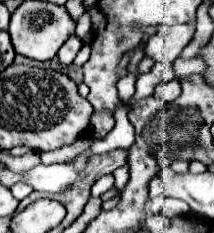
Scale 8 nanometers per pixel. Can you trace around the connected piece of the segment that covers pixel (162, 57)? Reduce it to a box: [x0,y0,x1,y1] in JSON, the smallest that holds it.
[128,24,196,110]

